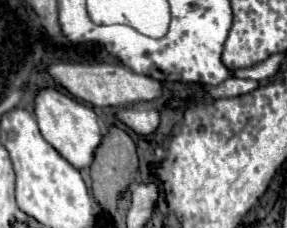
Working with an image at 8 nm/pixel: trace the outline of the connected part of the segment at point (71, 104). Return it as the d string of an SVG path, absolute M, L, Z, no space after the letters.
M43 90L35 98L35 116L39 122L39 130L43 138L77 170L85 170L91 166L91 160L95 158L95 148L99 148L103 136L99 130L99 118L93 112L93 108L77 102L69 94L63 94L59 90Z

